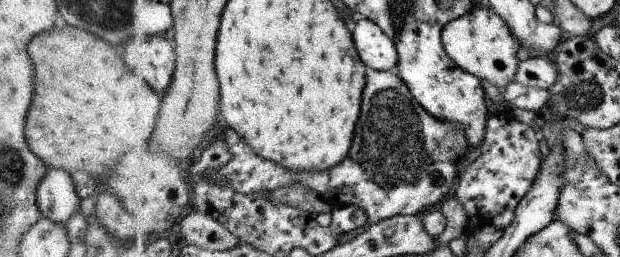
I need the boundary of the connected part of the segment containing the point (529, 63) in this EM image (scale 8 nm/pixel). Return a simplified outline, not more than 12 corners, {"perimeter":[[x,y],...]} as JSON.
{"perimeter":[[553,57],[521,61],[514,82],[547,90],[557,79]]}

